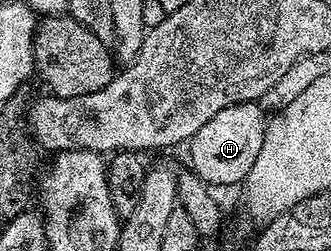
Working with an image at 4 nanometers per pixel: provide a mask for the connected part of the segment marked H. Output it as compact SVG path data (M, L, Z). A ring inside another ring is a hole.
M258 102L232 104L224 108L224 112L216 112L216 116L212 116L212 120L190 138L189 169L211 188L237 187L246 181L248 172L252 172L252 164L256 164L256 156L264 144L267 121L267 115Z

